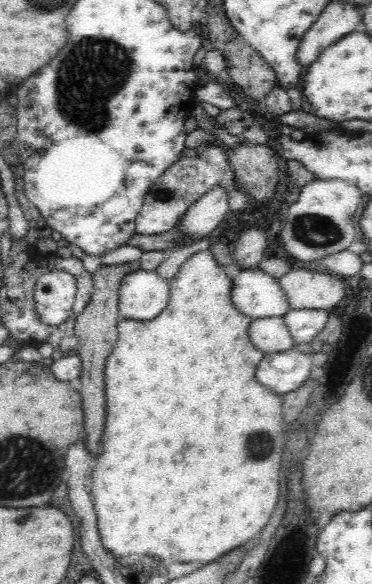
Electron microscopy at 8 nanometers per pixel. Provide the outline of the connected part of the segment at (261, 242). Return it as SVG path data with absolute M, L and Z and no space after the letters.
M251 226L235 242L233 256L243 268L253 268L261 262L267 248L267 234L259 226Z

